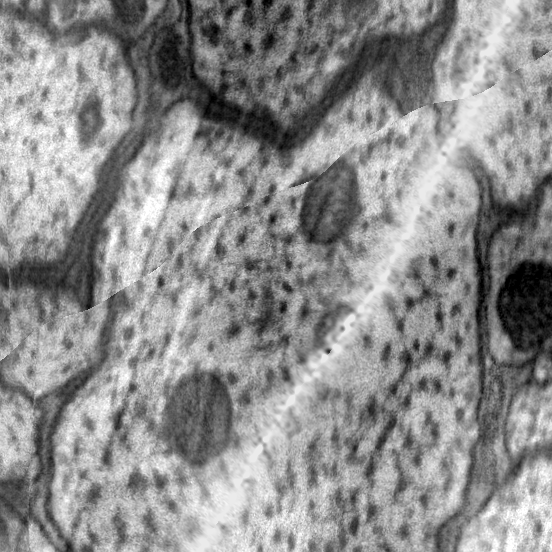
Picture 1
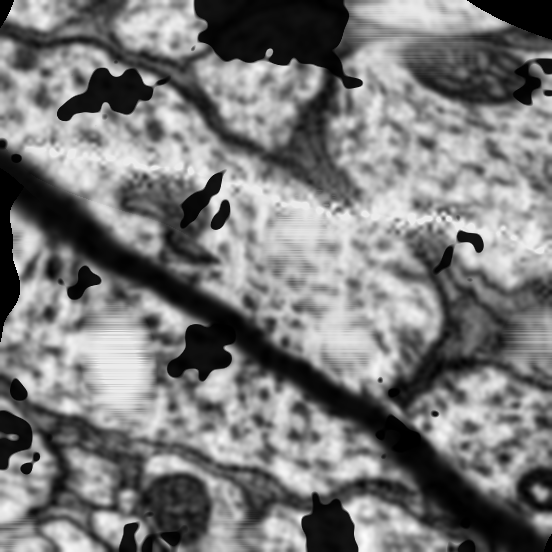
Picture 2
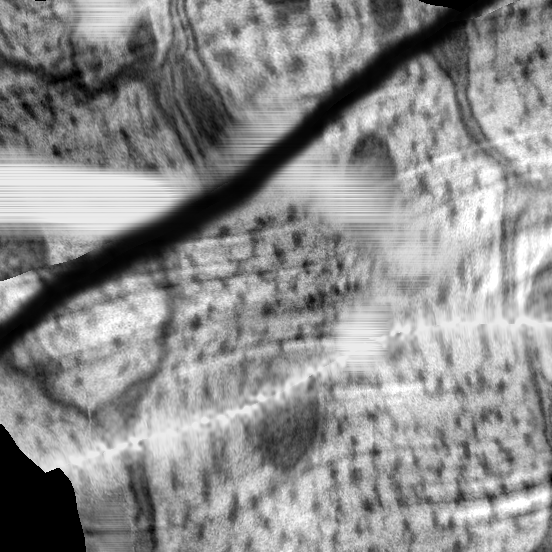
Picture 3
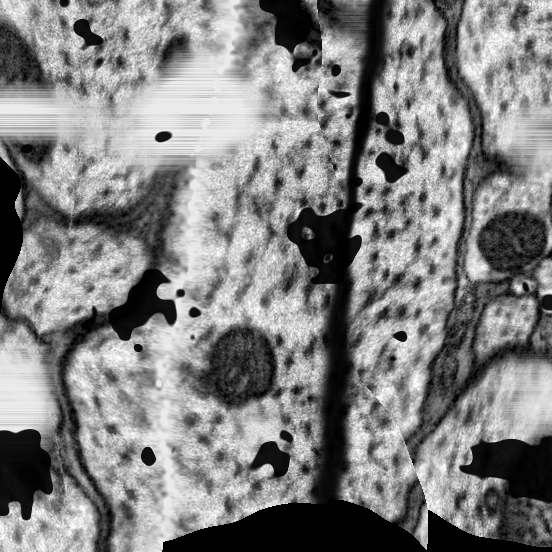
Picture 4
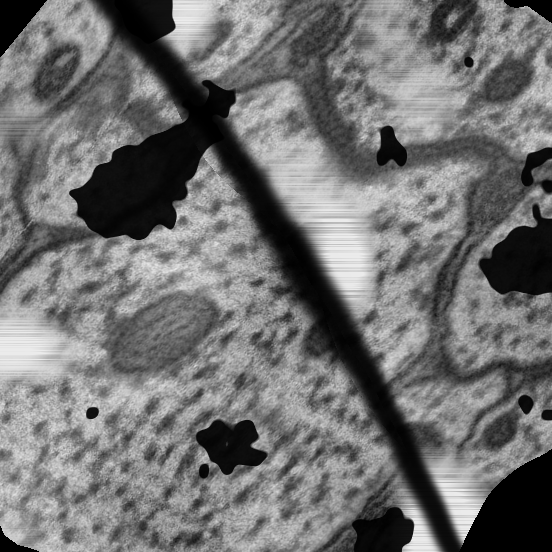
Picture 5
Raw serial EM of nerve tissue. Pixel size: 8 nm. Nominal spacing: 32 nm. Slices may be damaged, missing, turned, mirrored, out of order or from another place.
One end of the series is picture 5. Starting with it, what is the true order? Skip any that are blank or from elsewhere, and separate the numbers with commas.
5, 3, 1, 4, 2

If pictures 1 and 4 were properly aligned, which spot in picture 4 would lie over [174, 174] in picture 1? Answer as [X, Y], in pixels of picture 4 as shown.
[266, 92]

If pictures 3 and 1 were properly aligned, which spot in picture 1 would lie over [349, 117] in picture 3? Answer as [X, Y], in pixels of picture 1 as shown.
[298, 158]

